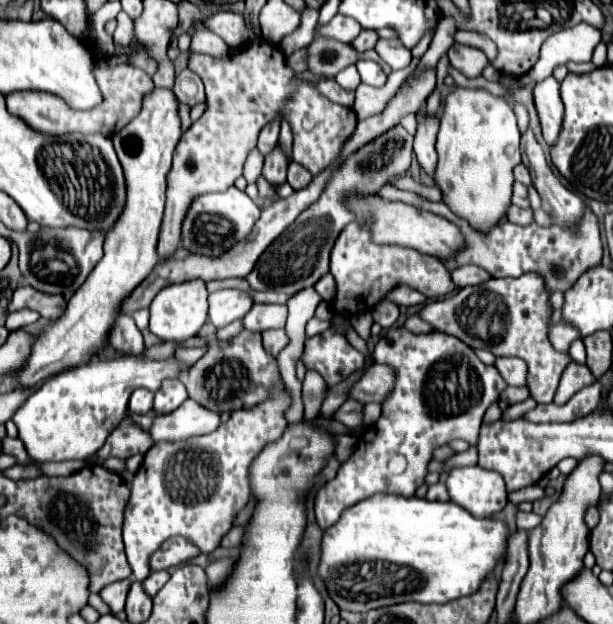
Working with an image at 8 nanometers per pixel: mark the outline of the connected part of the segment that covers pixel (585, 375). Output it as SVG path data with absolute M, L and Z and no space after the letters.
M570 362L566 366L566 370L562 372L562 380L560 380L560 386L556 390L556 396L554 396L554 404L566 404L580 388L588 386L594 382L594 376L592 372L586 368L586 366L580 366L576 362Z

